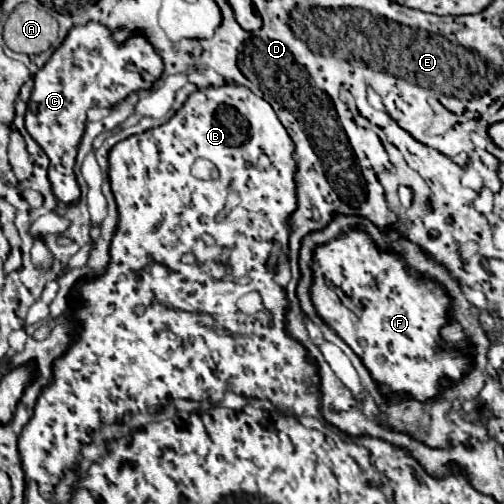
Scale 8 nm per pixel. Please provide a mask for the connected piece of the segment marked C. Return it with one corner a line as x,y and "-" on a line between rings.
101,23
71,27
63,45
51,55
43,69
35,75
35,87
25,113
29,135
49,157
49,181
61,203
79,201
79,185
73,173
77,147
85,131
85,113
91,107
113,107
129,93
149,89
163,73
163,61
149,37
135,31
125,43
113,39
113,31

